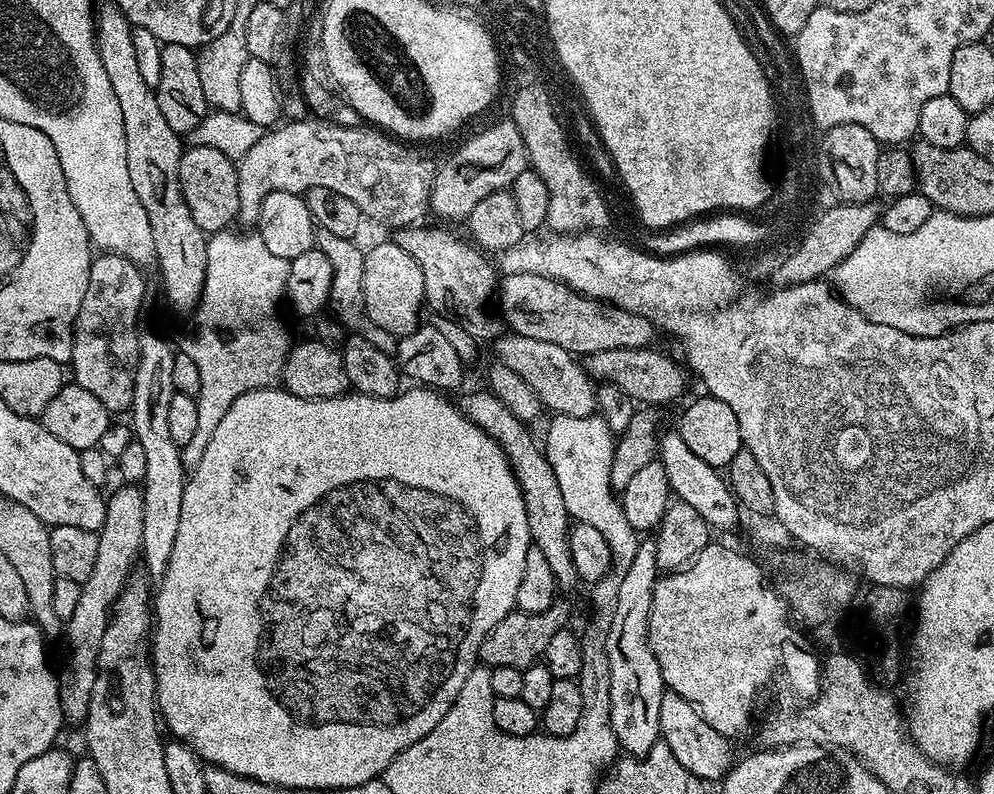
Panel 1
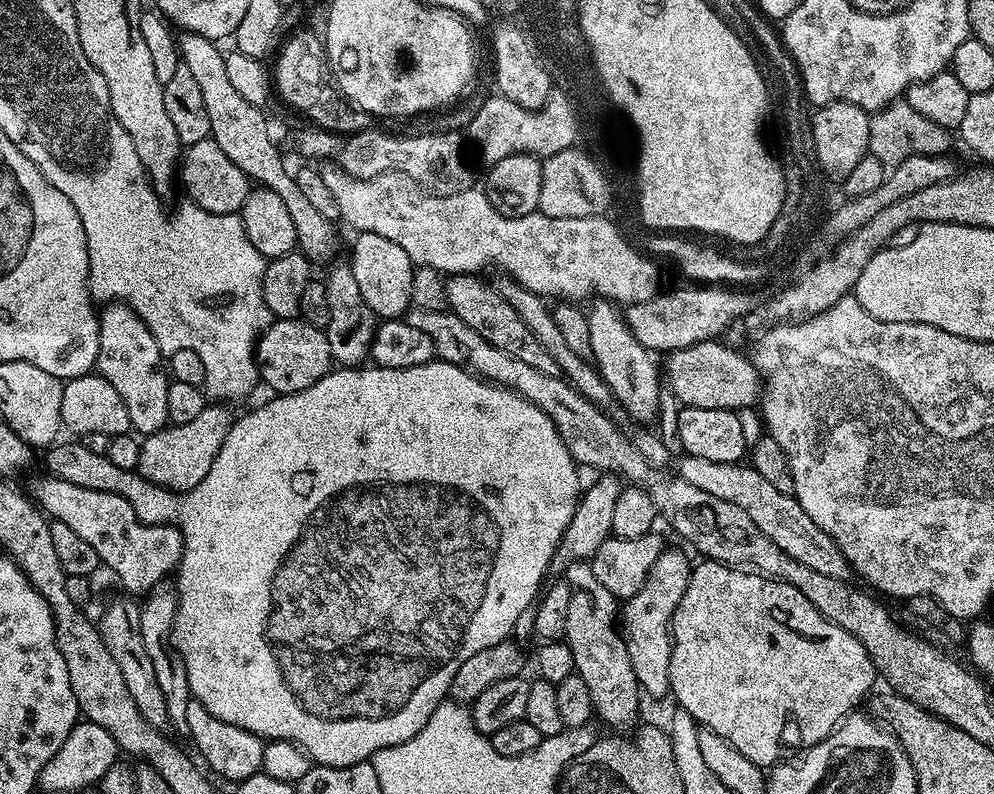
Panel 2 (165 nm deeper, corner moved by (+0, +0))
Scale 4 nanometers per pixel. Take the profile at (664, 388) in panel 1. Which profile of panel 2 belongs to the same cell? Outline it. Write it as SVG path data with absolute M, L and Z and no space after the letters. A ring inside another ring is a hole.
M719 339L698 342L689 348L667 353L666 384L685 408L726 410L751 408L762 395L762 378L751 359L732 348L720 344Z

